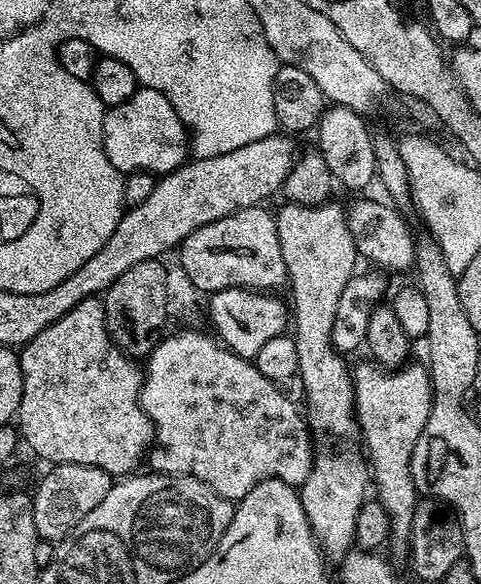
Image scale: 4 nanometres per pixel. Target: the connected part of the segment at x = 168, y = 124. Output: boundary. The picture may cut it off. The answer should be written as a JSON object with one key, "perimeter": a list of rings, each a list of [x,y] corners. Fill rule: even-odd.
{"perimeter":[[[140,86],[132,98],[128,98],[128,102],[105,109],[102,141],[108,162],[112,162],[112,166],[116,166],[116,170],[123,174],[174,172],[187,163],[192,152],[190,133],[184,122],[180,122],[180,114],[176,114],[173,102],[153,86]]]}

